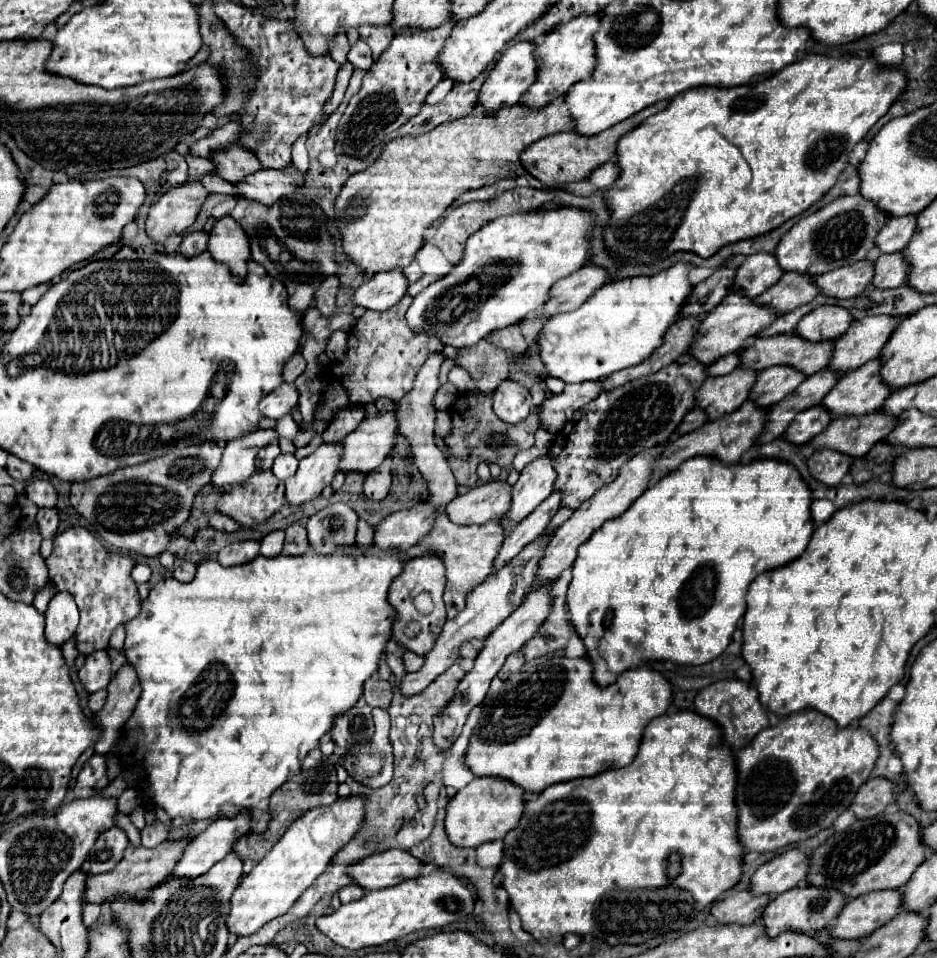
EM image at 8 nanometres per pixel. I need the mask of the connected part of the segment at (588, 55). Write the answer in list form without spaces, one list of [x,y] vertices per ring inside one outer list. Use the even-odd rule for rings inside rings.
[[[596,14],[576,16],[574,20],[562,24],[560,28],[548,32],[542,38],[540,46],[534,52],[534,58],[538,62],[538,78],[526,92],[526,98],[534,100],[534,104],[522,104],[522,106],[540,110],[546,104],[550,104],[550,100],[564,96],[576,82],[586,80],[592,74],[592,68],[596,66],[594,44],[592,44],[592,32],[596,30],[596,24],[600,24],[600,18]]]

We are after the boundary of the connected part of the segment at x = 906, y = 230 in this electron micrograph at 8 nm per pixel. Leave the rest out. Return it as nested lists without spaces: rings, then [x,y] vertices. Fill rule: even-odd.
[[[916,216],[888,218],[876,236],[876,248],[882,254],[902,252],[914,234],[914,226],[916,226]]]

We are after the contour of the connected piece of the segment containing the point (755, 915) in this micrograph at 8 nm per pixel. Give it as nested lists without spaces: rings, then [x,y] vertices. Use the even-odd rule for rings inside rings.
[[[744,890],[716,902],[710,908],[710,914],[716,920],[716,924],[750,926],[756,920],[760,920],[760,912],[764,910],[766,902],[768,896],[752,896],[748,890]]]

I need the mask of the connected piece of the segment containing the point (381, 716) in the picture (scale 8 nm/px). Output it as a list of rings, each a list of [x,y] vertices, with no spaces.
[[[374,708],[372,718],[374,718],[374,746],[382,746],[382,752],[386,754],[386,766],[388,766],[388,764],[392,764],[392,744],[388,740],[390,716],[386,710]]]

